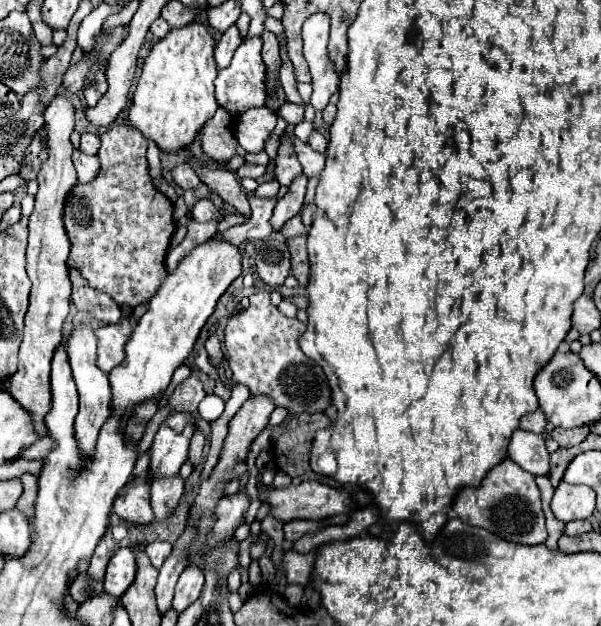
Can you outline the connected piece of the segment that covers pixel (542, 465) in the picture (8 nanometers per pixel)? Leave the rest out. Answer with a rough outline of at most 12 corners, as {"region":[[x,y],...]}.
{"region":[[517,429],[507,453],[531,475],[549,473],[539,433]]}

